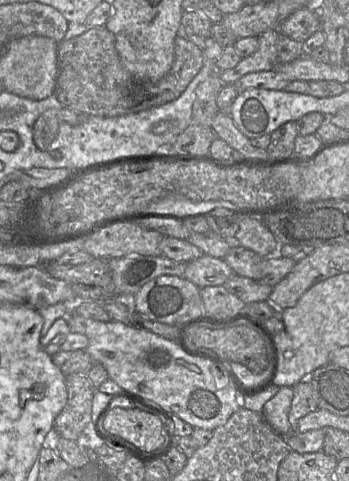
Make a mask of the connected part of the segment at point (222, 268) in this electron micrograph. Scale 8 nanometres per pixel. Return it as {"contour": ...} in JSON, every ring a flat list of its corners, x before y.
{"contour":[[203,254,187,262,183,277,202,288,223,285,233,274,224,259]]}

